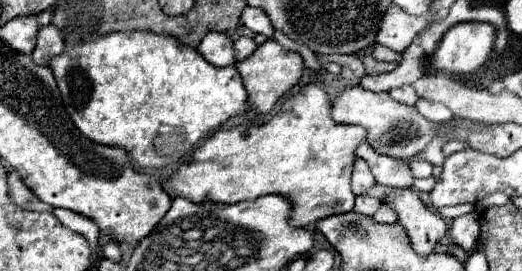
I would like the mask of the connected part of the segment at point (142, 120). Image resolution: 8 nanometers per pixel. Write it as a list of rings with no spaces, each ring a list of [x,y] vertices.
[[[145,30],[111,32],[75,46],[65,46],[63,54],[49,62],[65,108],[83,136],[97,144],[119,146],[133,154],[141,168],[163,168],[185,156],[193,144],[209,130],[217,128],[231,116],[247,112],[247,92],[235,66],[215,68],[197,50],[183,46],[169,34]]]

